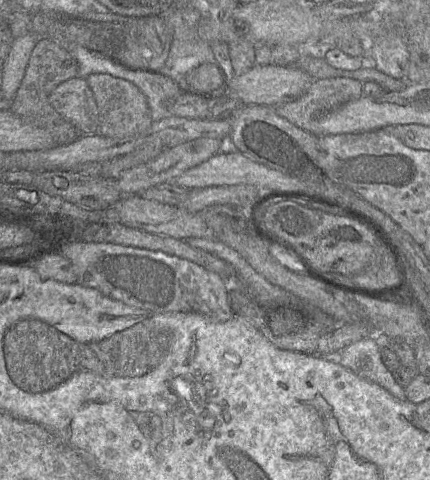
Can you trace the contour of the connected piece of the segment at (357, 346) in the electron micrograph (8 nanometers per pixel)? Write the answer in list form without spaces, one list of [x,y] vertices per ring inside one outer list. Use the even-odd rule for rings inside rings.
[[[375,337],[362,338],[325,359],[341,364],[361,378],[374,382],[400,400],[407,400],[405,390],[394,379],[381,359],[381,341]]]

